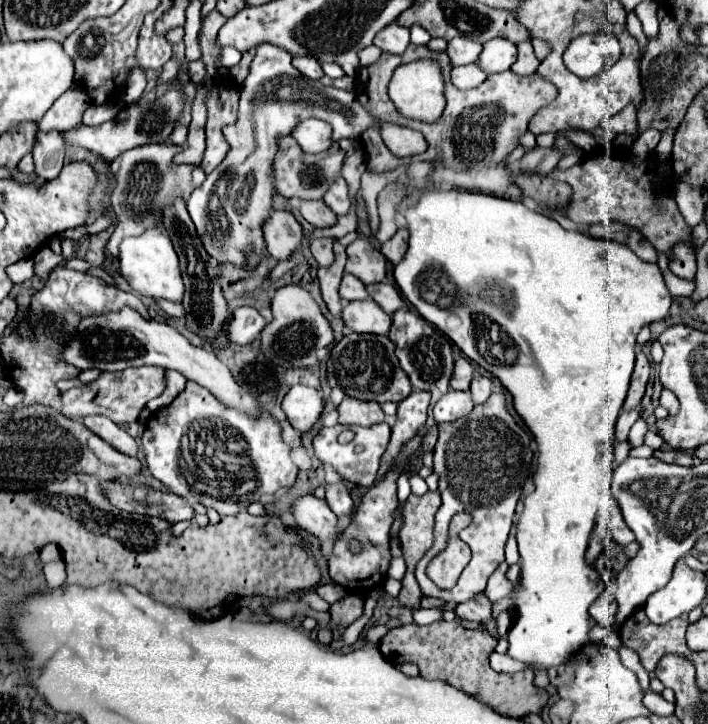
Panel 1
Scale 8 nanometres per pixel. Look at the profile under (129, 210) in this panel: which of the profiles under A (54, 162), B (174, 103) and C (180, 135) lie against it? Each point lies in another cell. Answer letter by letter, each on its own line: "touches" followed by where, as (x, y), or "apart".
A: apart
B: touches (132, 148)
C: touches (169, 143)

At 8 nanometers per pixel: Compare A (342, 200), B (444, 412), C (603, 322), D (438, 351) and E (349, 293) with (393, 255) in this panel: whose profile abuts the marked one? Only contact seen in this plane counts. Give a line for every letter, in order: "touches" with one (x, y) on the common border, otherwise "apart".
A: apart
B: apart
C: touches (407, 243)
D: apart
E: apart

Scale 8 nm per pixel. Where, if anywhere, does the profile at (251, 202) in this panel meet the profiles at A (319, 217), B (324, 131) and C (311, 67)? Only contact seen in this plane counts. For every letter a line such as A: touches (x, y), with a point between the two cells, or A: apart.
A: apart
B: touches (317, 118)
C: touches (301, 73)

